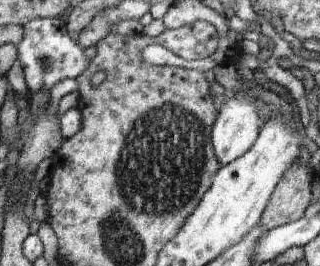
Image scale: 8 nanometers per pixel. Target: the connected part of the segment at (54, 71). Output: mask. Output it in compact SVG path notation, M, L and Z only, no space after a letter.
M38 18L23 26L24 37L18 46L18 59L26 76L29 93L37 93L39 89L49 92L62 79L81 77L91 65L91 59L85 55L85 47L66 36L63 23L66 19L63 18Z

